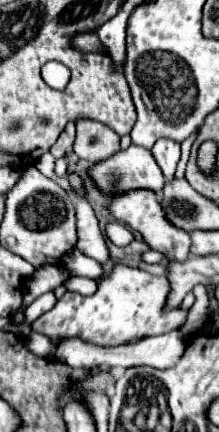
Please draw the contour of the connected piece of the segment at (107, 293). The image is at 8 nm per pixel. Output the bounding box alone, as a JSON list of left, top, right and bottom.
[31,265,187,345]

